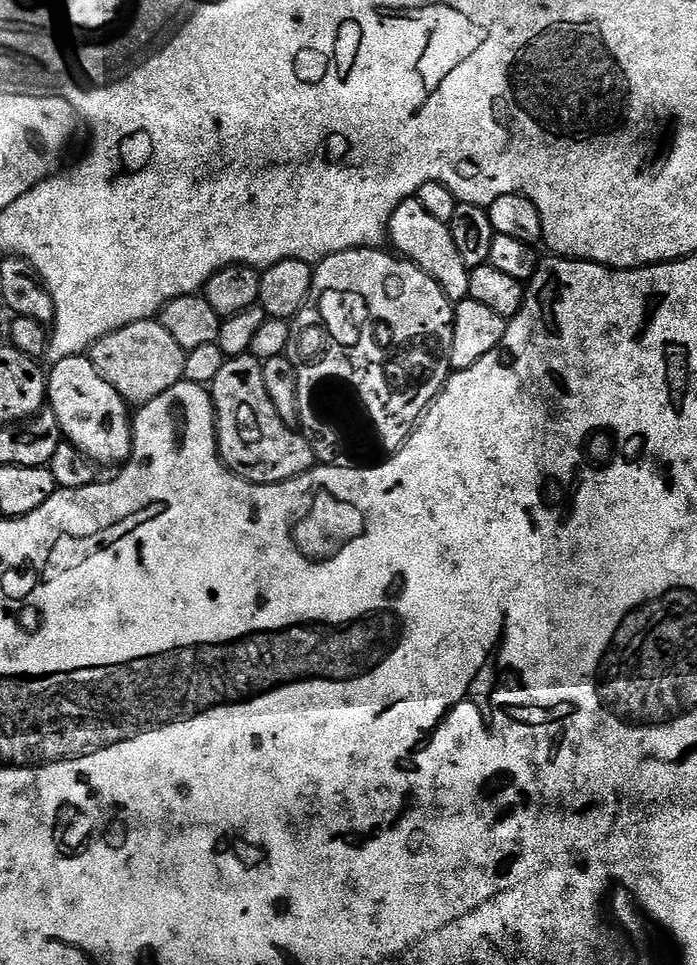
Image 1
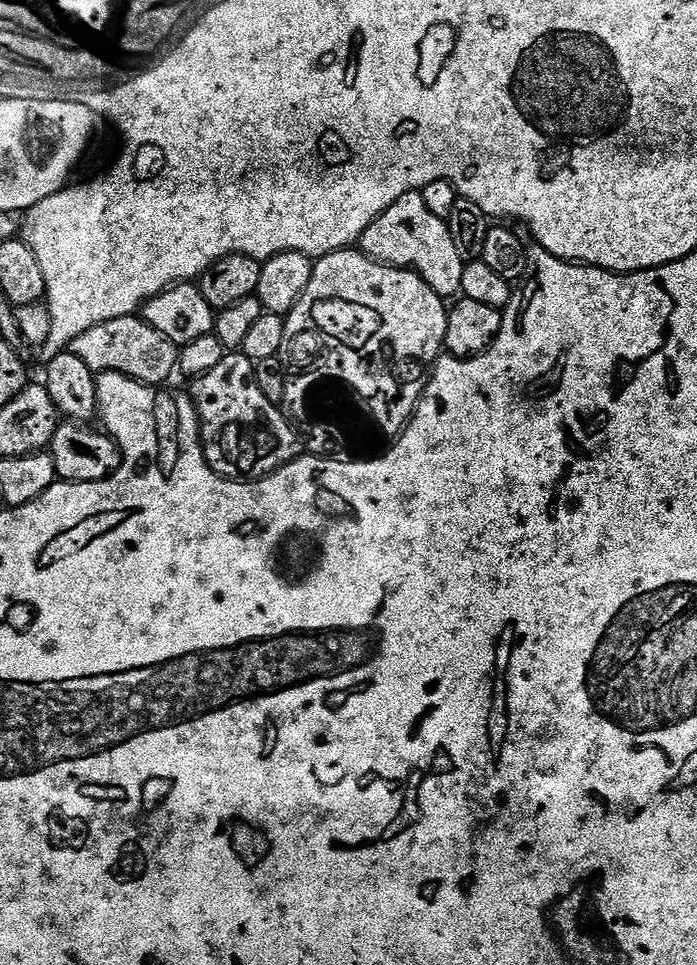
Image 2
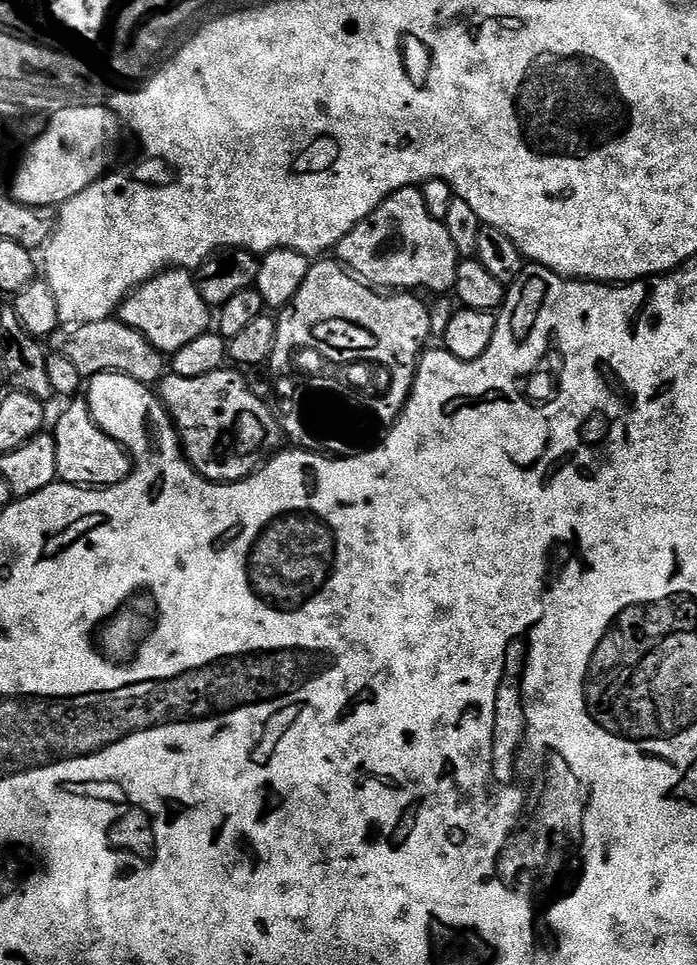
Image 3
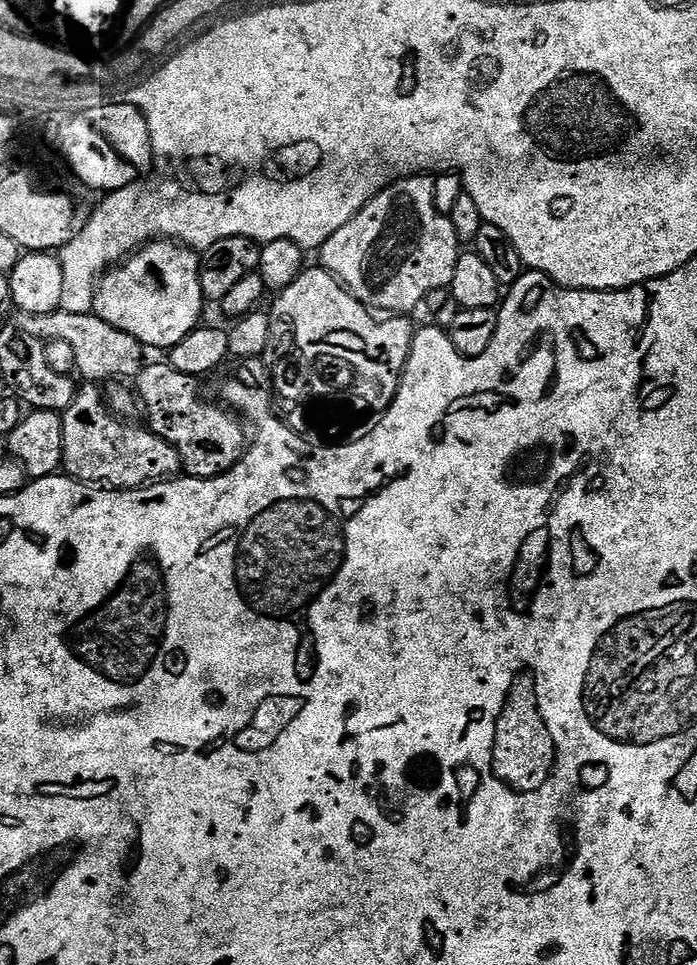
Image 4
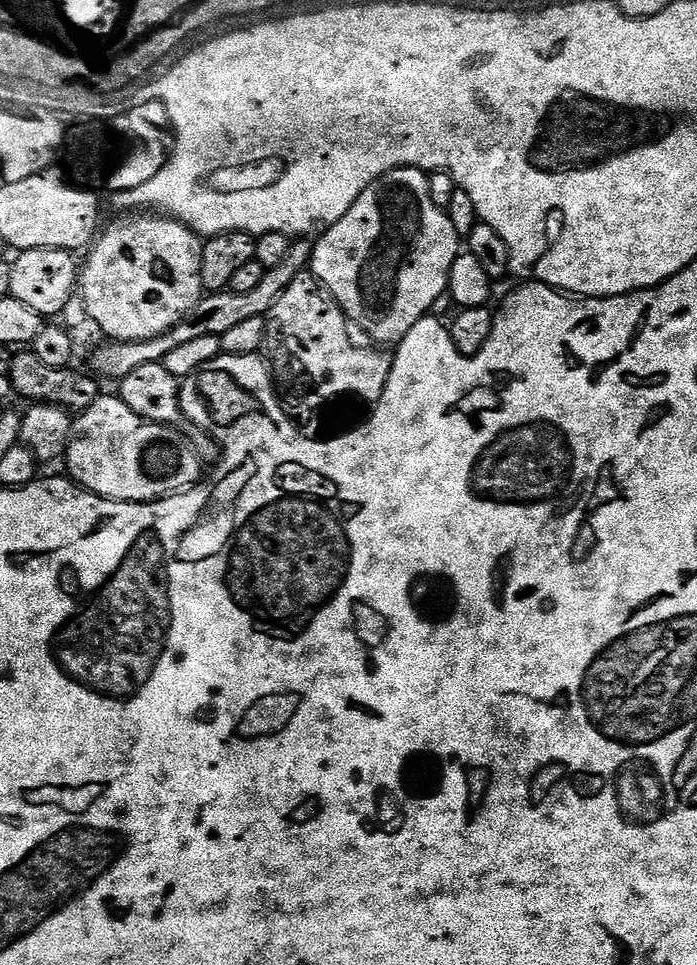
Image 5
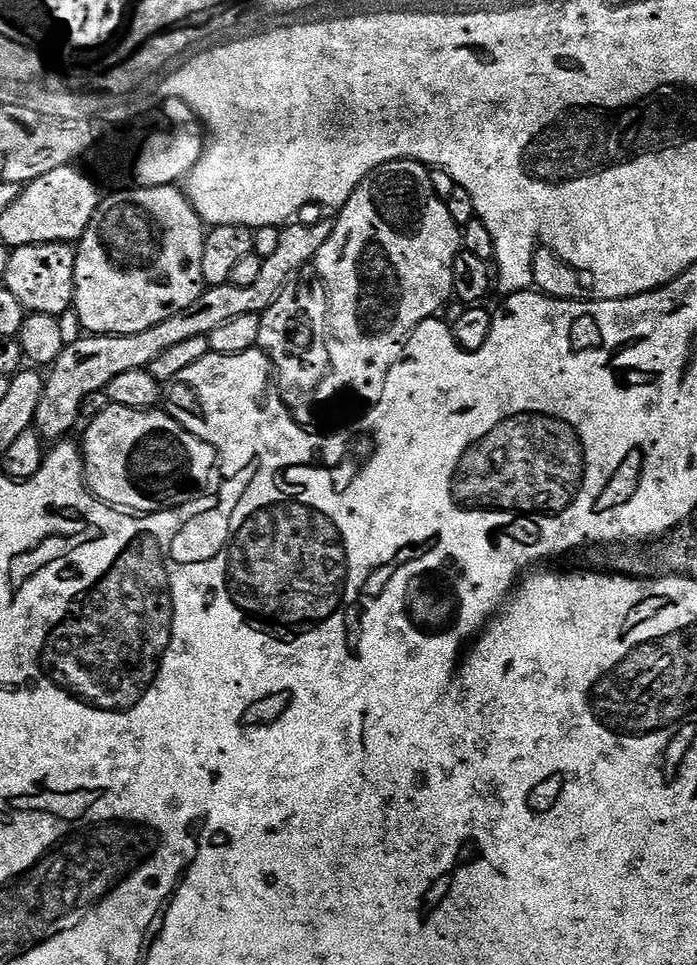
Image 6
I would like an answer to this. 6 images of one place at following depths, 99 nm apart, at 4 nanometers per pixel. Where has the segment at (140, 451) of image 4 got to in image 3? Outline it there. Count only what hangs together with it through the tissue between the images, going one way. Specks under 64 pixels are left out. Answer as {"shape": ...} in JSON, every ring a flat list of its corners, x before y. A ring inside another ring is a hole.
{"shape":[[76,398,65,404,68,405,65,406,64,413,57,418,54,429,58,450,57,477,66,484,97,488,106,488,110,484,122,482,132,470,132,457,114,437,106,434,94,422,87,399]]}

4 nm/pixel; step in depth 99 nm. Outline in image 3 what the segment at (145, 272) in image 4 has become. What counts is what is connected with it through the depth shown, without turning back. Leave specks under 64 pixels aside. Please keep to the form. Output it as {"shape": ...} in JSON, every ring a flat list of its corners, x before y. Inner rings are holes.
{"shape":[[169,270,160,272,154,278,150,278,145,284,139,284,121,302,118,309,118,319,126,326,138,330,138,334,145,336,159,352,171,354,182,350,182,346,187,346,189,342,194,342,194,338,198,338,204,332,209,331,214,316,210,311,209,304,203,300,202,294,198,292,193,273,188,270]]}

